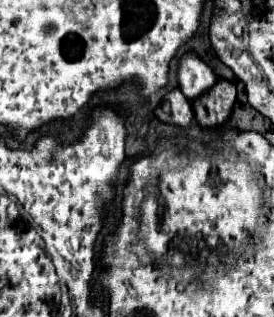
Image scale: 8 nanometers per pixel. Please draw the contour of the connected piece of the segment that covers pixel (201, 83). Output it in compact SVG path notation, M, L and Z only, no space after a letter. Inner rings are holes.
M188 51L182 55L178 65L178 83L182 93L192 101L194 97L206 93L216 83L214 71L200 59L196 51Z

